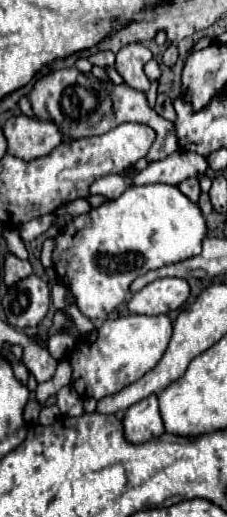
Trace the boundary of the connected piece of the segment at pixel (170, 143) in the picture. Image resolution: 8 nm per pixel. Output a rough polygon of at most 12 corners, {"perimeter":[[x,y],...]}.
{"perimeter":[[78,68],[52,70],[28,98],[70,140],[148,122],[146,155],[178,150],[174,122],[146,94]]}

